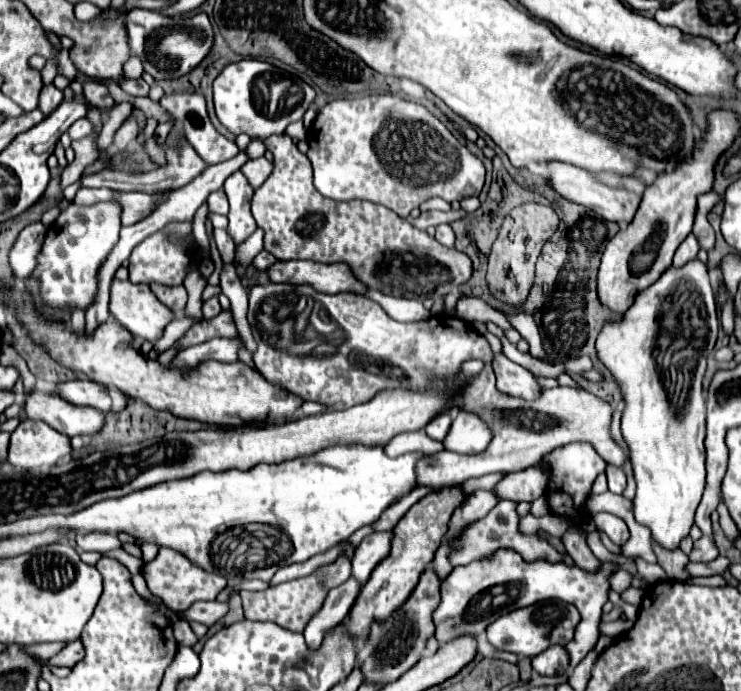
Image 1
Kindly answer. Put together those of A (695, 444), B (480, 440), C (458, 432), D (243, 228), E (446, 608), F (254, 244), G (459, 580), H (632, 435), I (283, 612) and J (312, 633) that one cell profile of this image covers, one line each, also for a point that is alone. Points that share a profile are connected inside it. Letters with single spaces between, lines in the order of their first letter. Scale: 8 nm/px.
A H
B C
D
E G
F
I
J

